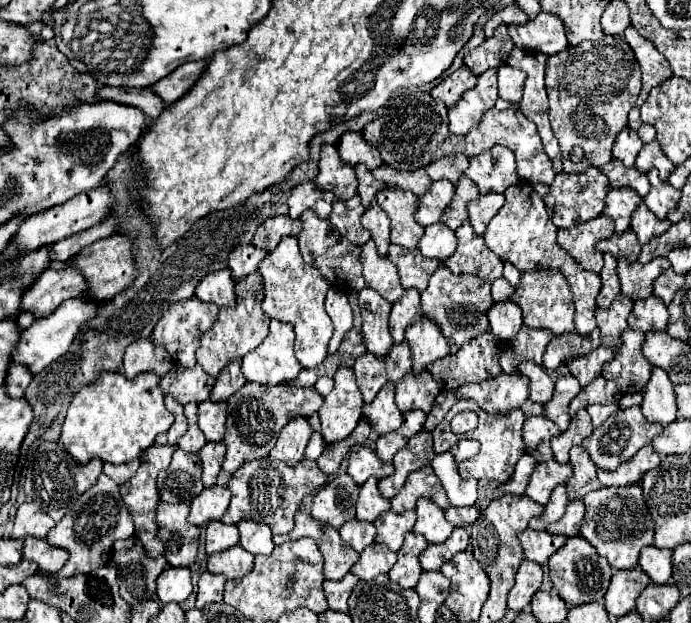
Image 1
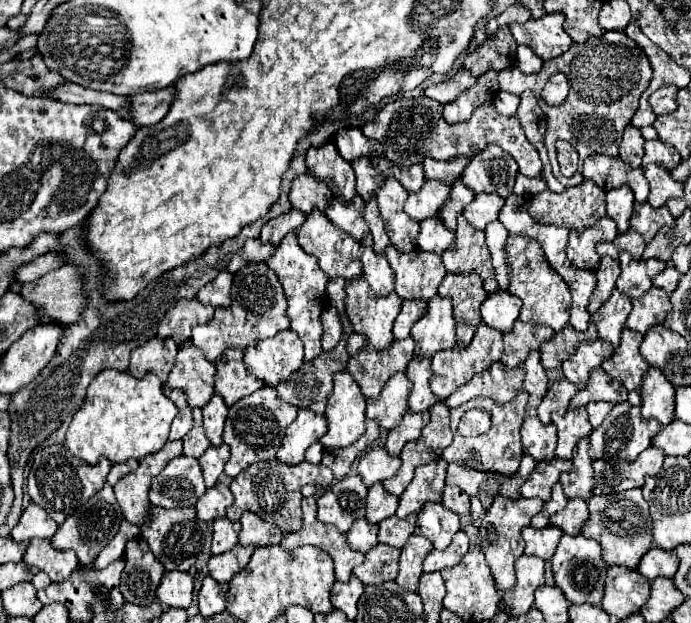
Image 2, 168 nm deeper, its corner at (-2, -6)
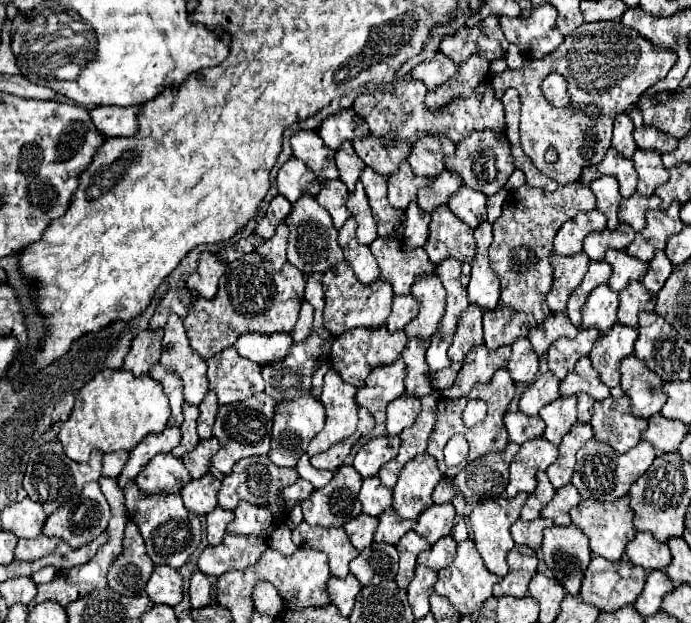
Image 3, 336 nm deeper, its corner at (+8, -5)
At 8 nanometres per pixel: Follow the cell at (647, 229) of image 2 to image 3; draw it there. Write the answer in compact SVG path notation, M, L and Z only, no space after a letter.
M634 193L628 199L622 199L620 209L618 209L618 219L622 223L628 223L634 231L644 229L646 225L646 211L650 209L658 209L660 207L660 197L658 195L650 195L650 197L640 197L638 193Z

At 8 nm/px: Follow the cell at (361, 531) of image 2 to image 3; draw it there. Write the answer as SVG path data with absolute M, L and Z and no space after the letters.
M360 513L350 523L344 525L344 529L346 529L348 537L350 537L350 543L358 551L362 551L364 547L368 547L372 543L372 537L374 537L376 527L378 527L378 517L370 517L366 513Z

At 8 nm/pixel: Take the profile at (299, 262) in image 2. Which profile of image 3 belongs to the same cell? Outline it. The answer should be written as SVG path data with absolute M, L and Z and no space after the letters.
M280 223L276 227L276 235L264 241L262 245L258 245L256 251L266 259L270 259L276 269L280 269L286 263L286 239L288 239L288 227L286 223Z

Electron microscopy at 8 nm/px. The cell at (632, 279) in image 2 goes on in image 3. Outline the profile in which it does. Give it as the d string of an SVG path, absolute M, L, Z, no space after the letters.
M608 249L604 261L610 263L610 267L612 267L612 277L608 281L608 287L616 293L626 289L628 281L638 279L648 269L648 263L644 263L640 259L632 259L628 253L618 251L618 249Z

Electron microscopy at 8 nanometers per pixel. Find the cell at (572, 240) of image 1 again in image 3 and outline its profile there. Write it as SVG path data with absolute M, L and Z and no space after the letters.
M598 209L588 213L578 213L574 219L566 221L554 239L554 251L558 255L574 255L582 251L582 241L592 231L606 229L606 217Z

